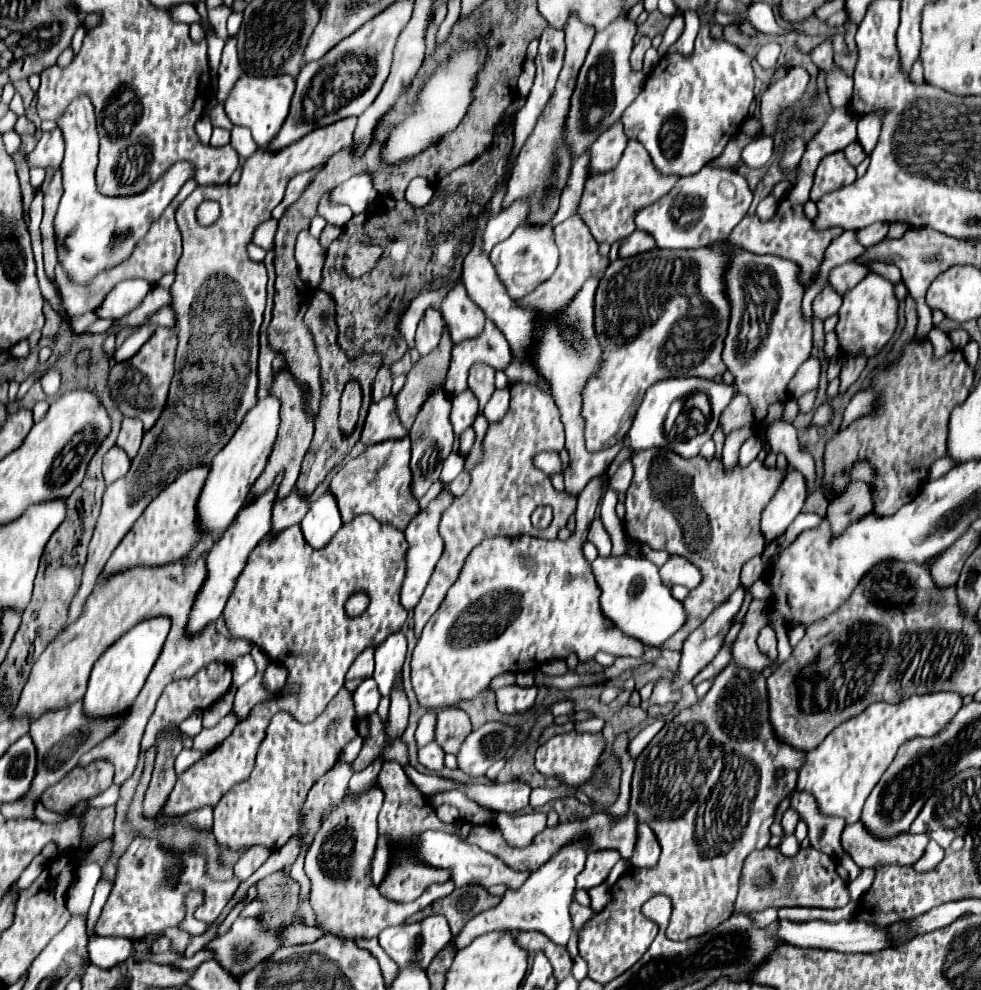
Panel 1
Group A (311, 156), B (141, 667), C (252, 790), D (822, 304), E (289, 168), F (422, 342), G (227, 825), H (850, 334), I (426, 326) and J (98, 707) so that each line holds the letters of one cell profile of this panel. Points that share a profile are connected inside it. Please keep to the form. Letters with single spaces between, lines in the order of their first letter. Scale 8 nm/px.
A E
B J
C G
D
F I
H

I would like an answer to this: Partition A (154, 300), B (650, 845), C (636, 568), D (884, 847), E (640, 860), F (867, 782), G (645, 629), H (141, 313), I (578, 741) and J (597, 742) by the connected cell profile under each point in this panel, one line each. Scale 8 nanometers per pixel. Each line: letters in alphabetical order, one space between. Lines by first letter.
A H
B E
C G
D
F
I J

